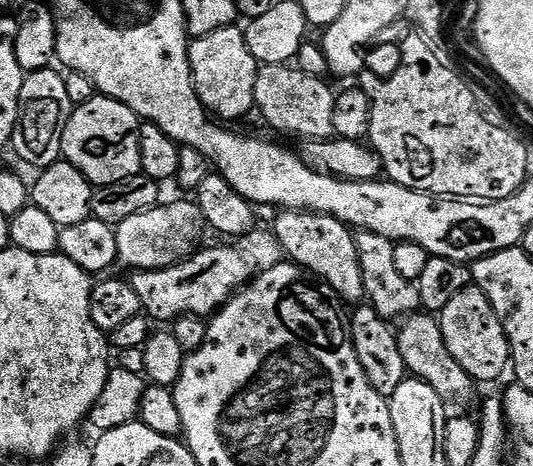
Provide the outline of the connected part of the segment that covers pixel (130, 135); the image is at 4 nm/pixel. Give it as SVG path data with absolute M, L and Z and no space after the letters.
M94 97L74 106L63 133L64 162L75 165L97 187L106 187L141 174L139 133L142 120L130 107L114 99Z

